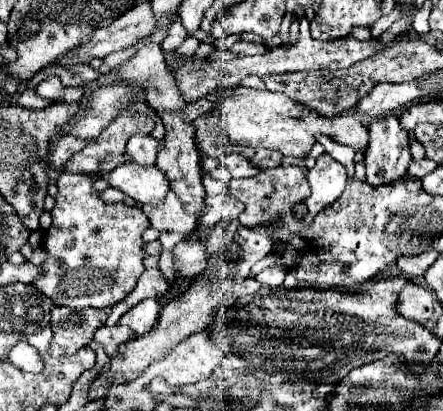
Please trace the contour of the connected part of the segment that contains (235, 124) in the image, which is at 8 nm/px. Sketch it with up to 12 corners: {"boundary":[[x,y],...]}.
{"boundary":[[223,90],[231,142],[305,158],[323,132],[363,148],[357,114],[319,116],[285,94]]}

